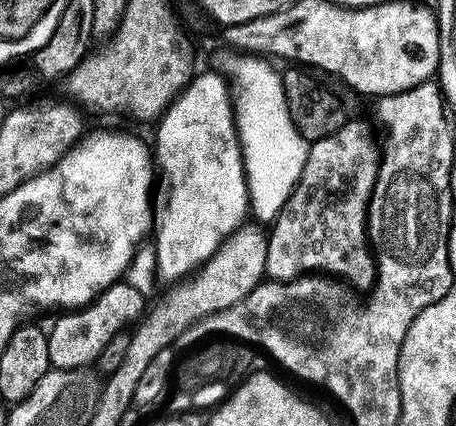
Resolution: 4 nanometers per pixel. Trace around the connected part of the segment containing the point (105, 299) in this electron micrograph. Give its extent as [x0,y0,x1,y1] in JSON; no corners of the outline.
[48,283,146,368]

